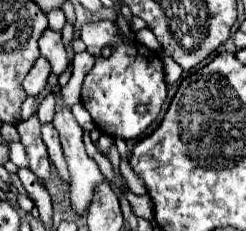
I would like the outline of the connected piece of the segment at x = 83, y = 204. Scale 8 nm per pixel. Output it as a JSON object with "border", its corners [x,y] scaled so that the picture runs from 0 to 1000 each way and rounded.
{"border":[[[224,368],[207,403],[232,429],[215,550],[240,567],[264,688],[272,688],[280,749],[289,749],[289,792],[280,792],[289,896],[313,922],[337,922],[337,913],[354,913],[354,896],[370,879],[370,844],[378,844],[386,801],[402,801],[402,784],[419,784],[419,758],[411,758],[394,706],[346,654],[337,558],[305,524],[289,472],[248,437],[248,377]]]}

